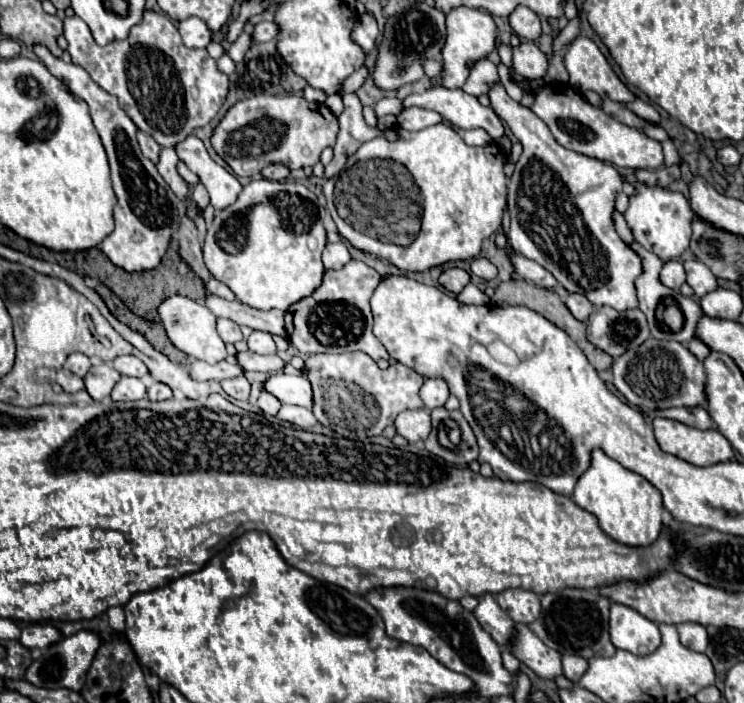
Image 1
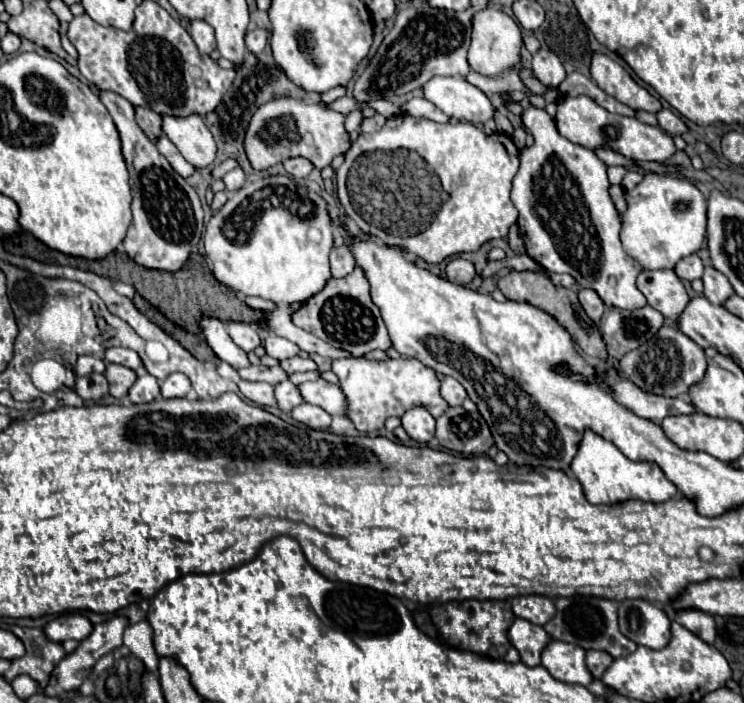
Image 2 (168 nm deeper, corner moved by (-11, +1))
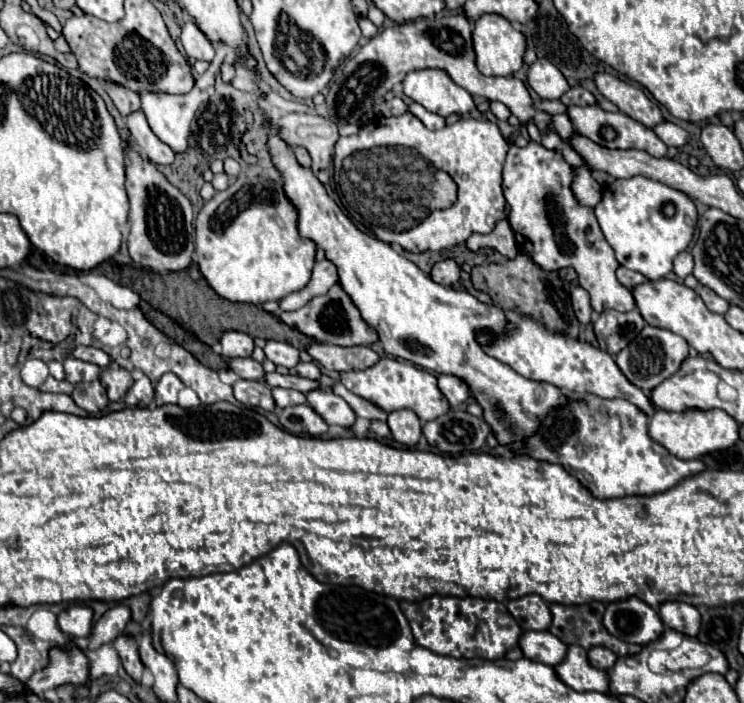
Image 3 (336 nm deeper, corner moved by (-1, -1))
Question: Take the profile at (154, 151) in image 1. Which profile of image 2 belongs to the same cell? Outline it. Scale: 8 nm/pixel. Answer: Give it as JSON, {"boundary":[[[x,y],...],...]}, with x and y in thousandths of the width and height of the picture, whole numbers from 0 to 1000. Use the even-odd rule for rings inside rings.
{"boundary":[[[183,154],[183,174],[204,202],[210,202],[218,193],[218,168],[210,159]]]}

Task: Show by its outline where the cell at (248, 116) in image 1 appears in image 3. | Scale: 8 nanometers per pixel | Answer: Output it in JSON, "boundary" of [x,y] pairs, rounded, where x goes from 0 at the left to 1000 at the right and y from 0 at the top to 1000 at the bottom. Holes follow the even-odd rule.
{"boundary":[[[384,162],[371,179],[390,208],[403,205],[417,216],[419,245],[438,242],[446,233],[446,213],[454,199],[454,182],[446,171],[427,162]]]}

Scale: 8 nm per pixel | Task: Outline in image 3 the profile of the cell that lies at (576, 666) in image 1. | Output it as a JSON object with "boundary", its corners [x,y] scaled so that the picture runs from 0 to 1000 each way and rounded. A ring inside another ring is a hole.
{"boundary":[[[801,919],[801,922],[793,922],[793,925],[790,925],[790,936],[793,936],[793,945],[796,945],[798,950],[817,953],[817,950],[825,947],[825,942],[828,942],[831,933],[828,933],[823,925],[817,925],[817,922]]]}

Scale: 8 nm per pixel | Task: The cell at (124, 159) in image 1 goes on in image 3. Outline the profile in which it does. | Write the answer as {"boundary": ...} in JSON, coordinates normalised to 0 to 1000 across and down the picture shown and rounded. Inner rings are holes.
{"boundary":[[[183,208],[172,213],[172,239],[169,239],[169,270],[175,282],[175,333],[172,333],[172,358],[177,370],[188,378],[196,378],[210,387],[239,387],[258,373],[261,358],[261,324],[258,324],[258,293],[255,284],[231,265],[207,233],[191,225],[183,216]]]}

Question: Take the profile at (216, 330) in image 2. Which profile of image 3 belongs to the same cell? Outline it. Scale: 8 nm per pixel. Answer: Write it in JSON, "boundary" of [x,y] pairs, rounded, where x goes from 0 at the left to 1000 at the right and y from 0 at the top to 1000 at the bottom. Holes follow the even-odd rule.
{"boundary":[[[306,512],[312,529],[317,529],[323,538],[331,538],[331,541],[352,541],[355,538],[355,523],[349,515],[344,512]]]}

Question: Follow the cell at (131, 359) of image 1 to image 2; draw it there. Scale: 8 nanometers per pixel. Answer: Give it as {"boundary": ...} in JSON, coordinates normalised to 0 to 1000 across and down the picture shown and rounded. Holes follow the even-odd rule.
{"boundary":[[[145,495],[140,512],[142,515],[153,515],[153,518],[164,518],[169,523],[177,523],[180,529],[194,523],[191,509],[180,498],[172,498],[172,495]]]}

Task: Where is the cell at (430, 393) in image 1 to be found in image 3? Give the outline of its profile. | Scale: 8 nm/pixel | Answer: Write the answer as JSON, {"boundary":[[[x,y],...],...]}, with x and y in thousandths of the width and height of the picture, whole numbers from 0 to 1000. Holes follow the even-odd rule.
{"boundary":[[[602,532],[589,535],[589,552],[602,566],[602,572],[605,572],[608,580],[624,575],[629,569],[629,563],[632,563],[629,546],[624,541],[618,541],[616,535],[602,535]]]}

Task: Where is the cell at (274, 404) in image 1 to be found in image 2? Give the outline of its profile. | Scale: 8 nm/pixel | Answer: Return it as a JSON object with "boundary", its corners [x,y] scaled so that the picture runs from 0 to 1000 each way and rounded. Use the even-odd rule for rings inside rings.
{"boundary":[[[382,541],[368,549],[368,566],[379,586],[390,586],[395,578],[401,578],[406,572],[403,558],[398,555],[398,546],[392,546],[390,541]]]}

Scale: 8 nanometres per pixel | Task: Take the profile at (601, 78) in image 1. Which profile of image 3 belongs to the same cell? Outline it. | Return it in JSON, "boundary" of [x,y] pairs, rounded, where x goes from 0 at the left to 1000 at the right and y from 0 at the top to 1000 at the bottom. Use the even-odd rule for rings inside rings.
{"boundary":[[[801,105],[801,122],[820,145],[825,145],[833,159],[844,162],[849,171],[868,182],[879,182],[892,174],[892,165],[882,145],[876,145],[860,125],[841,119],[839,114],[820,105]]]}

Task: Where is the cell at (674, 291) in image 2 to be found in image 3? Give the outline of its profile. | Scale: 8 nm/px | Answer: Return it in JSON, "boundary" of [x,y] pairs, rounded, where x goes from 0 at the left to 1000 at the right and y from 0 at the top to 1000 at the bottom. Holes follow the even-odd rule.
{"boundary":[[[831,378],[831,384],[828,384],[828,393],[831,393],[831,398],[841,407],[841,410],[852,410],[852,407],[858,407],[858,404],[863,404],[863,401],[868,401],[868,395],[863,393],[863,390],[858,390],[858,387],[849,387],[849,384],[844,384],[844,381],[839,381],[839,378]]]}

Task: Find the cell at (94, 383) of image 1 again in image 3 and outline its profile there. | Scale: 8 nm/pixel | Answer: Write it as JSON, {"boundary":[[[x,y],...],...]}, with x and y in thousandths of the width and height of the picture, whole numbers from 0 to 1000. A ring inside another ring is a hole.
{"boundary":[[[156,523],[151,529],[140,529],[137,538],[134,538],[134,543],[142,552],[148,570],[164,569],[169,563],[172,552],[180,546],[175,529],[167,526],[167,523]]]}

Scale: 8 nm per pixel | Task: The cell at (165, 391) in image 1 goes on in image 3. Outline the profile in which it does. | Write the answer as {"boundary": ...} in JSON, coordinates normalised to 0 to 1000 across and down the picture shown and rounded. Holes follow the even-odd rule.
{"boundary":[[[220,532],[212,546],[210,546],[210,575],[237,575],[239,572],[239,558],[247,552],[247,546],[239,541],[234,532]]]}

